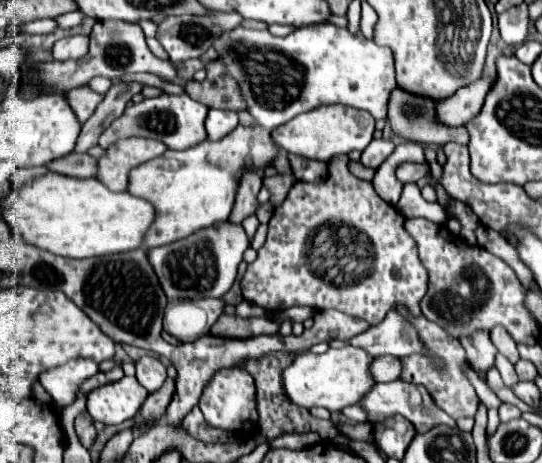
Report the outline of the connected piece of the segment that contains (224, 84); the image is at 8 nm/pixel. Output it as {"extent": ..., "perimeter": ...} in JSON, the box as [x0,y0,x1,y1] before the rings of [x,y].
{"extent":[186,62,246,110],"perimeter":[[[208,62],[206,66],[206,80],[204,82],[188,82],[186,92],[206,104],[208,108],[222,108],[222,110],[246,110],[246,102],[240,96],[238,84],[226,74],[222,62]]]}

